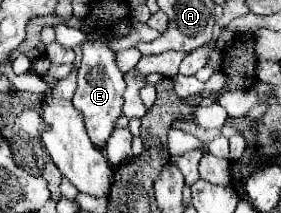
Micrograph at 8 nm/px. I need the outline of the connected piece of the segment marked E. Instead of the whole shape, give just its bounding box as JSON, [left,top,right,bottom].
[72,42,124,148]

